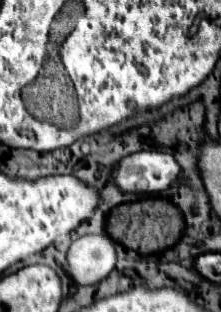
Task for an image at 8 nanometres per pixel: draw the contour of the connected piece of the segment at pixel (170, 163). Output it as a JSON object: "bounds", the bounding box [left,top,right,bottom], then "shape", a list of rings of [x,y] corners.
{"bounds":[113,152,179,192],"shape":[[[137,152],[113,170],[115,182],[129,192],[163,192],[179,176],[179,162],[169,152]]]}

